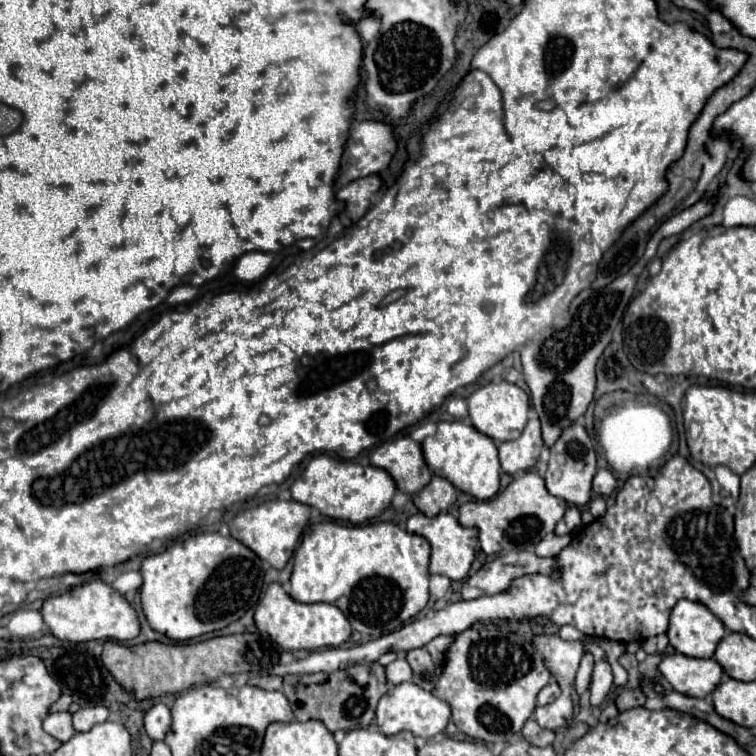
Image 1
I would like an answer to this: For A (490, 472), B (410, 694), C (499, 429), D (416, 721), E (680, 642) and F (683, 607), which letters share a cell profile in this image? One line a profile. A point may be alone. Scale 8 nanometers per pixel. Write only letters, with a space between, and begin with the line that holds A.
A
B D
C
E F

